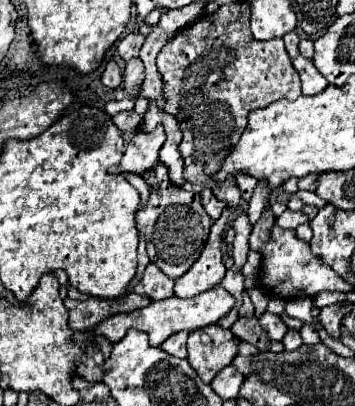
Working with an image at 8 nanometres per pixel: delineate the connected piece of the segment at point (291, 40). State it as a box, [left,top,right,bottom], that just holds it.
[284,32,300,58]

